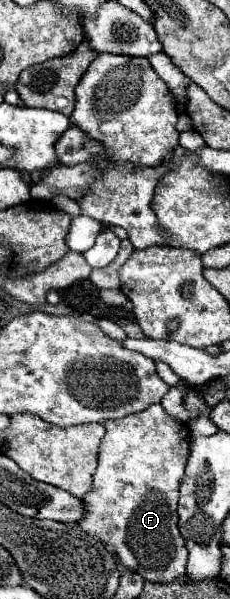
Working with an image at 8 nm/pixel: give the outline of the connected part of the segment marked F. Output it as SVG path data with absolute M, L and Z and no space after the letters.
M162 405L106 421L94 483L84 495L86 517L78 525L108 545L126 567L146 581L170 583L186 571L188 553L178 531L176 505L188 443L188 425L172 419Z

